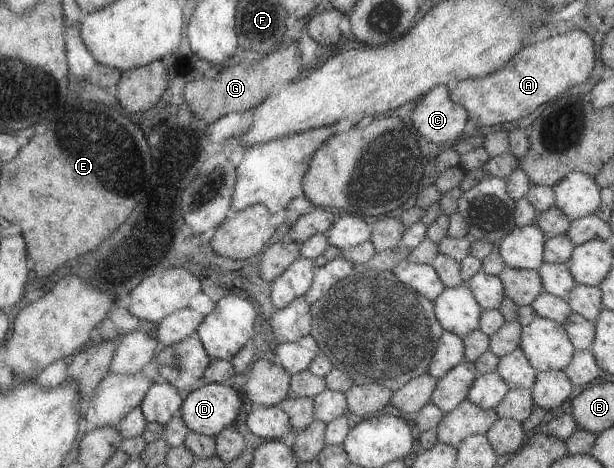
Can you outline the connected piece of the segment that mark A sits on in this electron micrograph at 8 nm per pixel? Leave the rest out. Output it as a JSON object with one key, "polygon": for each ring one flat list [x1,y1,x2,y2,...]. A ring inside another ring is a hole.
{"polygon":[[571,30,562,34,555,34,541,41,527,44,519,49,507,63,495,69,494,72,482,75,481,77,469,78,458,81,449,90,449,99,459,104,468,115,468,122,474,124,475,129,480,127,493,127,510,121,517,121,543,105,563,96,565,91,573,89,577,83,585,81,593,69,593,42,591,37,581,30]]}

